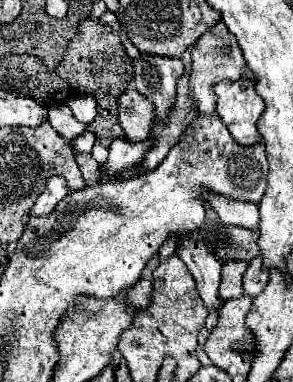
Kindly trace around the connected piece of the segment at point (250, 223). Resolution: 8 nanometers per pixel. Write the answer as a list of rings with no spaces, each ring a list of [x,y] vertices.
[[[208,196],[208,204],[218,212],[222,224],[258,228],[258,206],[252,202],[228,200],[228,196]]]

